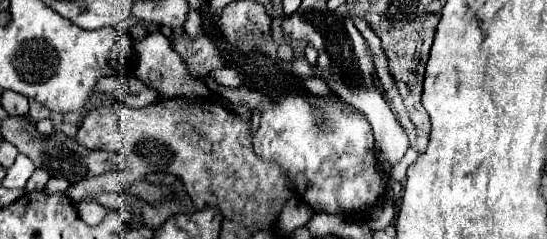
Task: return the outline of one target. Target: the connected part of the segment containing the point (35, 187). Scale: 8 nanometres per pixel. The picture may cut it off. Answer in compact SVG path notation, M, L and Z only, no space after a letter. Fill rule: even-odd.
M35 169L35 173L27 181L27 191L41 191L47 181L49 181L49 173L45 173L41 169Z

